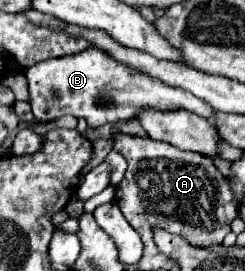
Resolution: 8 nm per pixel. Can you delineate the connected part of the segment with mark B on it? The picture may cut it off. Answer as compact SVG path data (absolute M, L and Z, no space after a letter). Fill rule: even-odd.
M91 47L77 55L67 55L51 61L41 61L39 65L33 65L25 71L29 93L31 93L31 107L37 121L55 121L61 115L73 115L77 119L85 119L91 129L97 129L105 123L127 123L131 119L137 119L137 115L143 109L155 109L155 111L177 111L185 109L191 111L203 119L213 119L215 109L197 99L193 93L177 87L169 87L161 83L159 79L139 73L137 69L127 67L125 63L115 61L111 55L107 55L103 49Z

